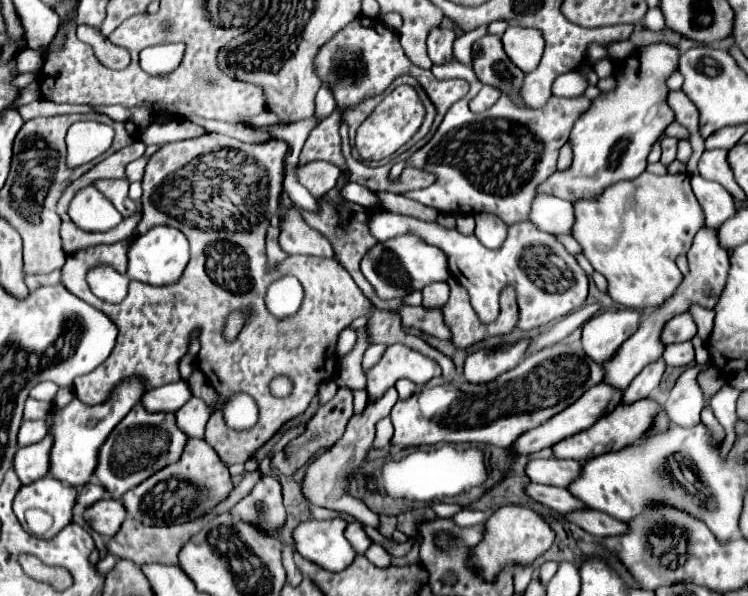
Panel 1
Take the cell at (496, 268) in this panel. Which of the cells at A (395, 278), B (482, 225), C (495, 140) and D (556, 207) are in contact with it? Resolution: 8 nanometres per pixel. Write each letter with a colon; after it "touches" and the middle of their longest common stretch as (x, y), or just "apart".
A: touches (427, 242)
B: touches (492, 248)
C: touches (519, 222)
D: touches (542, 229)

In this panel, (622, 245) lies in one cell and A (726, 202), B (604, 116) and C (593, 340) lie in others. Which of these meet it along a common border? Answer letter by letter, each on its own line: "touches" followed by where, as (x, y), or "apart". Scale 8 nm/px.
A: touches (697, 200)
B: touches (607, 187)
C: touches (631, 308)

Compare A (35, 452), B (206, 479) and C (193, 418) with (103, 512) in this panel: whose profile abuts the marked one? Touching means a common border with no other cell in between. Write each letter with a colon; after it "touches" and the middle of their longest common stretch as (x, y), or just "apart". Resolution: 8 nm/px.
A: apart
B: touches (124, 506)
C: apart

